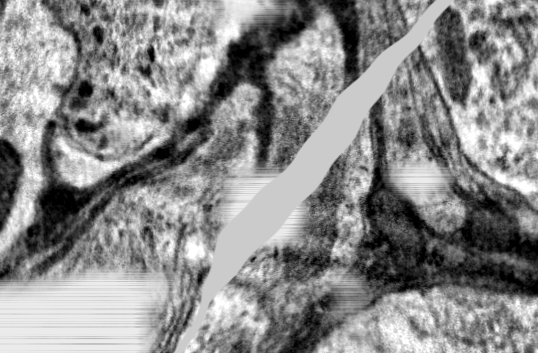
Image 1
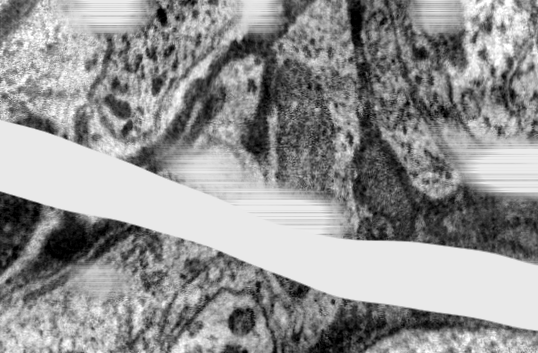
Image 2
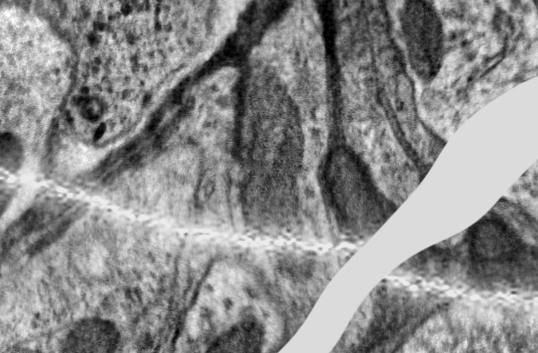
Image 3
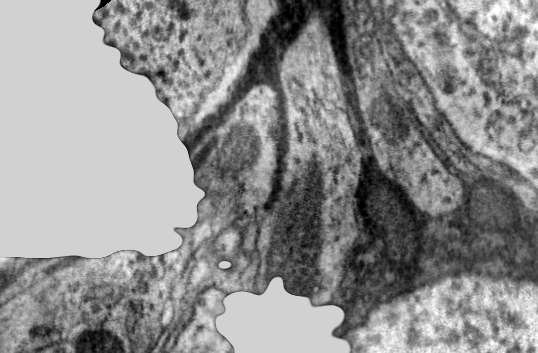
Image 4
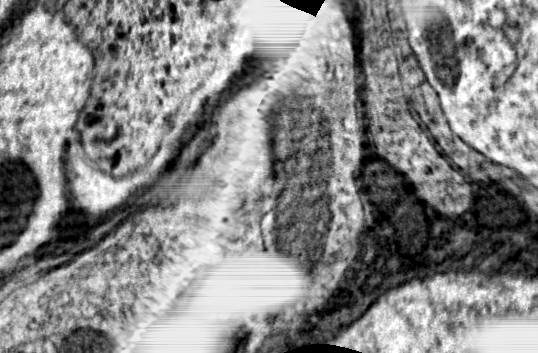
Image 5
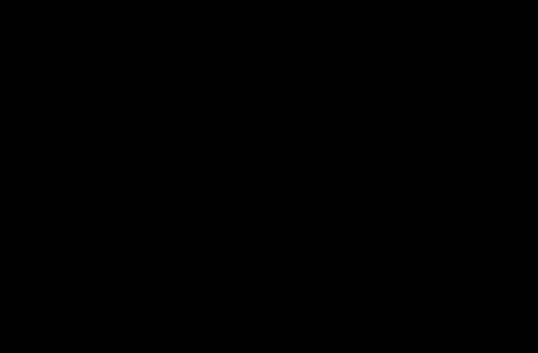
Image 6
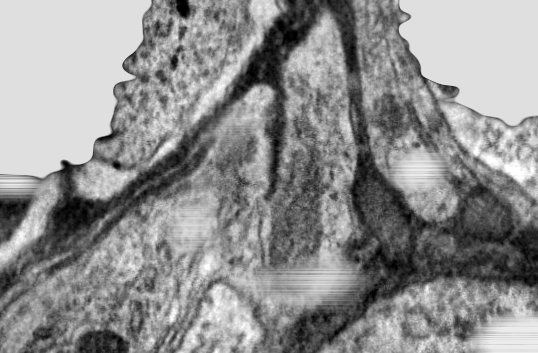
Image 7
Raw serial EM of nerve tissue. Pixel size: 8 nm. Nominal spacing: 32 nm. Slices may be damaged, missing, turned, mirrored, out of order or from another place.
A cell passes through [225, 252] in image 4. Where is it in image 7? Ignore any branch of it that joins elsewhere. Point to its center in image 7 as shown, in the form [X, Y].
[234, 233]

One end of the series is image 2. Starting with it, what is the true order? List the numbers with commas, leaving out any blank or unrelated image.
2, 3, 5, 1, 7, 4

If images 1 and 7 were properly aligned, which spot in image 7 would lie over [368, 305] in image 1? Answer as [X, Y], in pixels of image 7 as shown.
[359, 318]

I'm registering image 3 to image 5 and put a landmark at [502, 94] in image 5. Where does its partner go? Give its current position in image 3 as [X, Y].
[477, 83]

